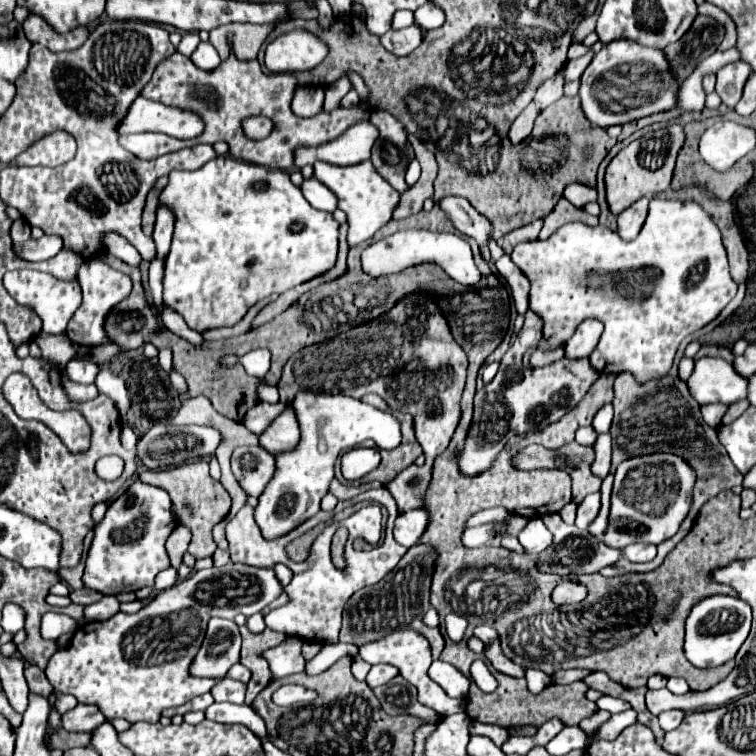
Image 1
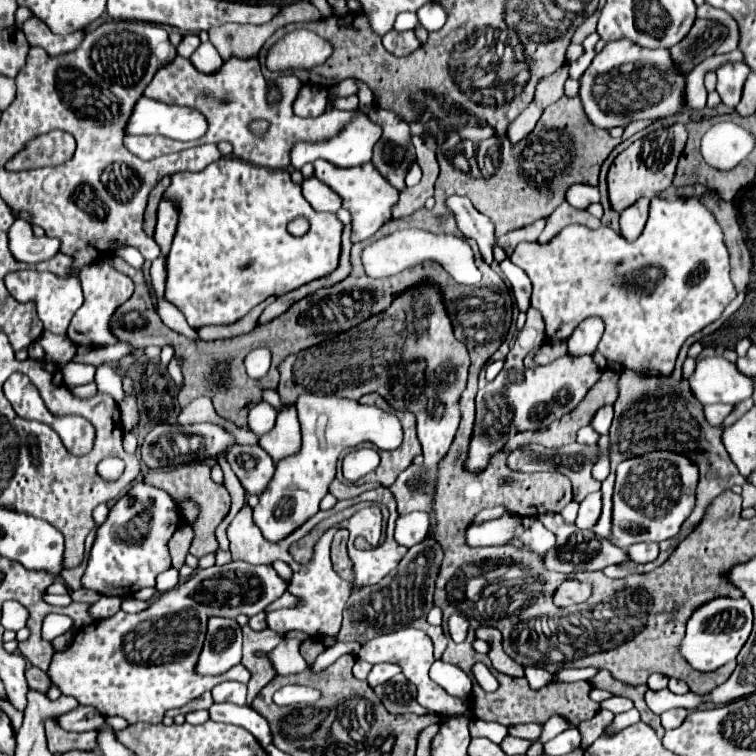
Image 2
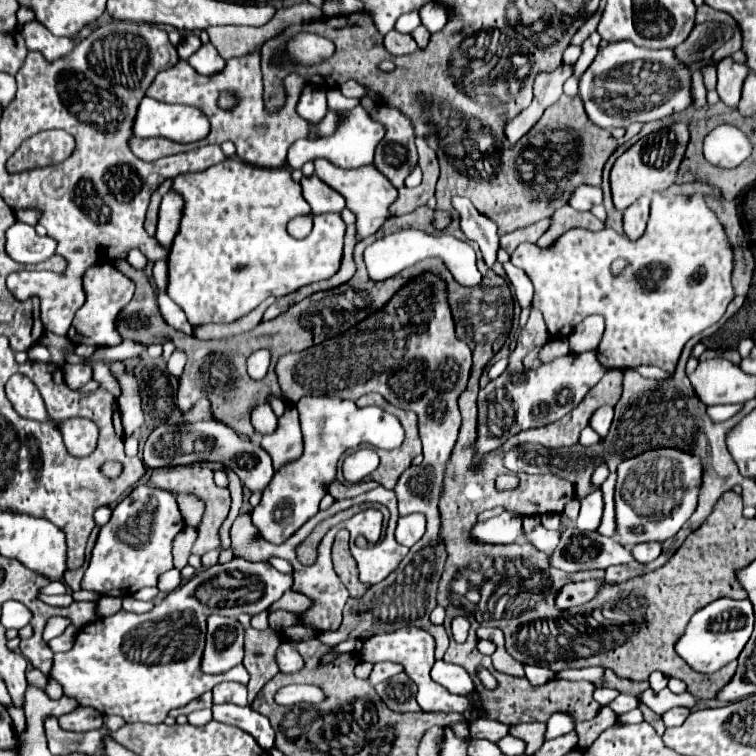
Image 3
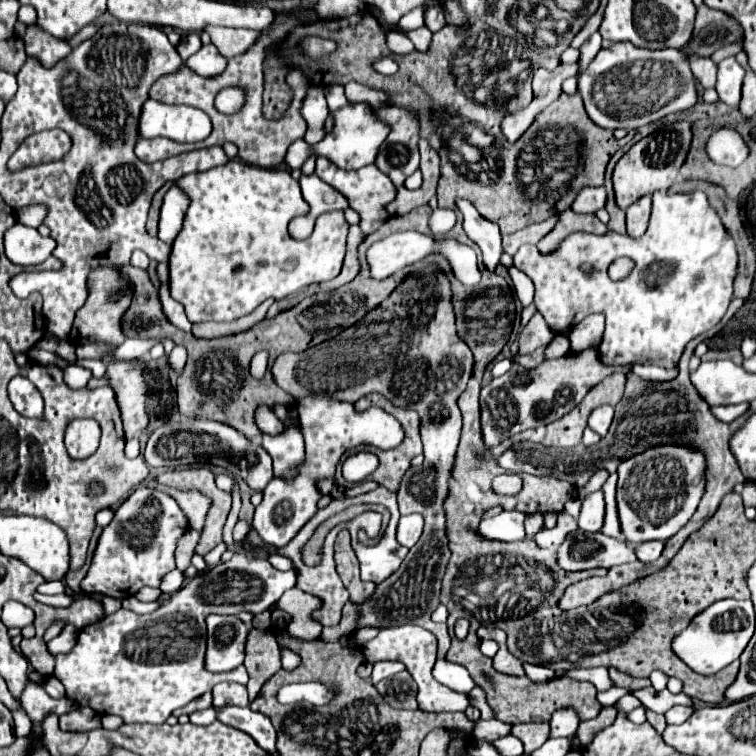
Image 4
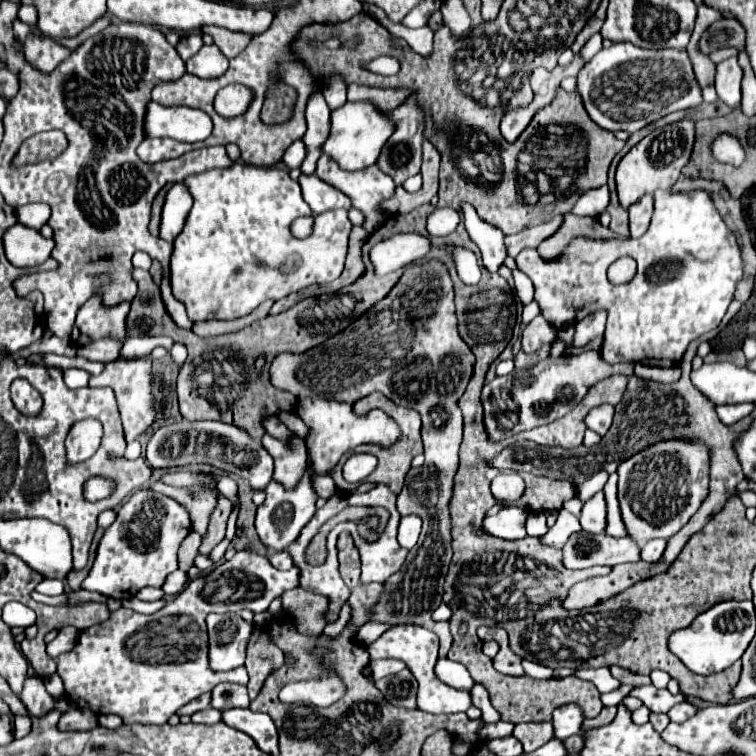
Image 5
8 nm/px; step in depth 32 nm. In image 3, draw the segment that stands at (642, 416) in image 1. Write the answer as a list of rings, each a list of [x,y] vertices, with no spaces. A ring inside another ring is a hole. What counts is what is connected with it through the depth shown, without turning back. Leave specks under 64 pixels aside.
[[[626,370],[626,384],[622,384],[622,396],[616,404],[616,416],[614,416],[614,426],[606,436],[604,444],[598,444],[596,448],[582,448],[584,458],[572,458],[572,464],[564,464],[564,478],[570,480],[576,486],[576,496],[578,500],[584,498],[588,492],[592,492],[592,470],[596,462],[606,460],[610,466],[610,472],[616,470],[616,466],[630,458],[638,456],[646,450],[656,450],[656,448],[676,448],[682,452],[690,452],[702,460],[702,486],[700,486],[700,496],[698,496],[698,506],[690,520],[682,526],[680,534],[674,536],[674,544],[668,548],[668,556],[686,540],[690,532],[694,532],[710,514],[710,508],[714,506],[714,500],[722,496],[722,492],[732,490],[736,484],[744,484],[744,478],[740,478],[738,466],[734,464],[730,452],[726,450],[724,436],[726,432],[738,422],[740,418],[734,416],[728,422],[714,424],[706,416],[706,406],[694,396],[694,390],[690,386],[690,380],[682,370],[678,370],[672,378],[668,380],[638,380],[638,374],[634,370]]]

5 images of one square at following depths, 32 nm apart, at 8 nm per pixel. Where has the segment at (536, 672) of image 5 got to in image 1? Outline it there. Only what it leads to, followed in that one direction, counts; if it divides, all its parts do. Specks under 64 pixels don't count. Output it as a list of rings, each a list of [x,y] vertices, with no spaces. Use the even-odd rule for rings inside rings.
[[[530,668],[530,670],[526,670],[526,682],[528,682],[528,690],[532,694],[540,694],[546,686],[550,686],[552,678],[548,674],[540,672],[540,670],[532,670]]]

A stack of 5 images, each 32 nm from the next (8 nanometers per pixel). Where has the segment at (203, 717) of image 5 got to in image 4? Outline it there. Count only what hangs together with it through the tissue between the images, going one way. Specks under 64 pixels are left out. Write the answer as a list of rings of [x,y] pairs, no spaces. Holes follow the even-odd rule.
[[[208,708],[208,710],[198,710],[194,714],[190,714],[190,722],[192,724],[210,724],[216,720],[216,712],[214,708]]]

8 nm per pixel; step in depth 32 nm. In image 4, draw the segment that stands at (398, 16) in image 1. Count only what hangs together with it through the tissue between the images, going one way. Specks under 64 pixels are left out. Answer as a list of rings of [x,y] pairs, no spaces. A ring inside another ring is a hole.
[[[422,6],[422,8],[416,8],[416,10],[408,12],[408,14],[404,14],[404,16],[400,18],[400,22],[398,22],[398,28],[400,28],[402,32],[410,32],[410,30],[414,30],[414,28],[420,28],[420,26],[424,26],[424,18],[422,18],[422,14],[424,14],[424,8],[426,8],[426,6]]]

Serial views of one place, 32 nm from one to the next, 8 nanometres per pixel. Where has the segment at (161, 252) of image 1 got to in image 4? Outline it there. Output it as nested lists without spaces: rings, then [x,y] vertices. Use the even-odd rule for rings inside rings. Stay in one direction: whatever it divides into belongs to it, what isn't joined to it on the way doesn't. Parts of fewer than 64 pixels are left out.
[[[172,186],[162,202],[162,210],[160,210],[160,224],[158,224],[158,238],[166,244],[172,244],[176,234],[182,228],[182,218],[184,212],[188,208],[188,200],[186,194],[182,190],[178,190],[176,186]]]

